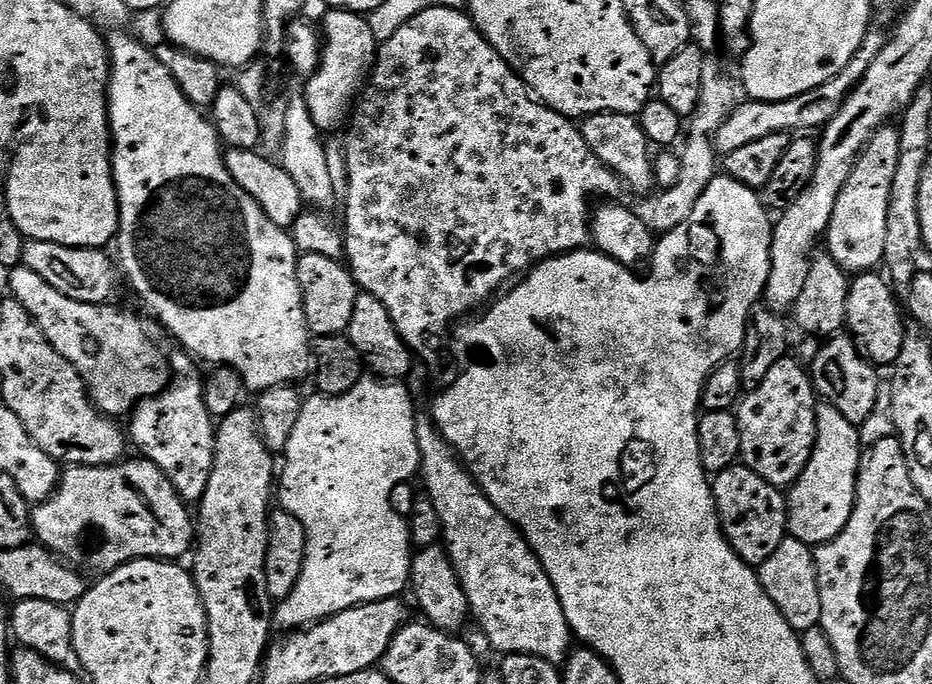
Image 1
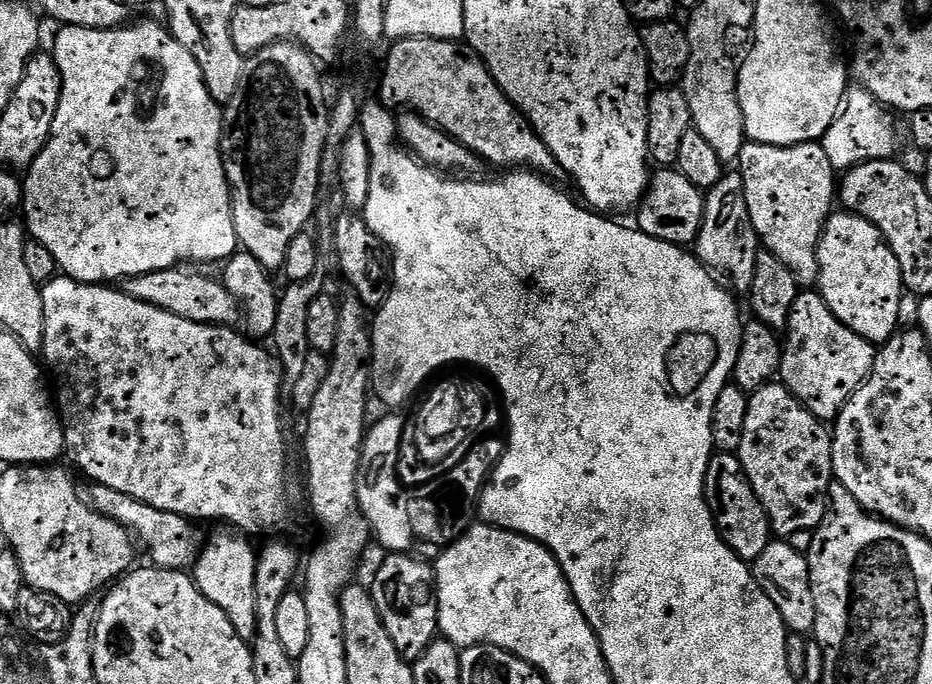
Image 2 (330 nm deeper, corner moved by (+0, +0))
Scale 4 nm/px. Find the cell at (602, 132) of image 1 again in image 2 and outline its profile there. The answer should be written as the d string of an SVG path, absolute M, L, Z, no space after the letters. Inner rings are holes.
M657 167L651 173L648 190L636 212L637 229L646 233L648 237L658 238L660 241L681 246L693 245L704 221L705 204L706 198L702 189L694 186L690 178L686 178L675 167Z

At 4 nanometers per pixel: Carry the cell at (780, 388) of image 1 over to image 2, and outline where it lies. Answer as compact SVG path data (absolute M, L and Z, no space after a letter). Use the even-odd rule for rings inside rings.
M783 382L764 384L748 397L746 430L742 430L742 446L738 453L742 470L758 494L758 502L768 515L773 533L780 538L791 538L798 530L812 532L828 513L828 492L834 483L832 475L832 432L825 421L819 420L786 387Z

